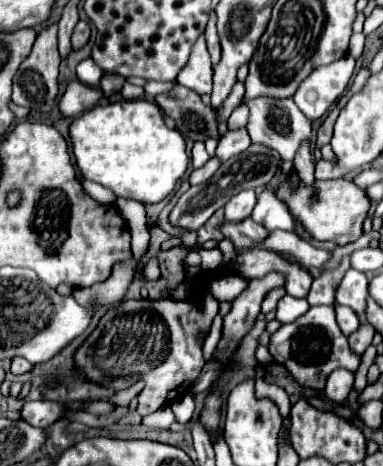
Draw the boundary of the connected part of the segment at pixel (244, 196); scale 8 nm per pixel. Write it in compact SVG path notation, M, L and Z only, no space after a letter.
M244 190L244 192L238 192L234 198L230 198L230 202L224 206L226 212L224 212L224 218L228 222L238 222L238 220L244 220L252 214L254 210L254 204L256 204L256 194L254 190Z

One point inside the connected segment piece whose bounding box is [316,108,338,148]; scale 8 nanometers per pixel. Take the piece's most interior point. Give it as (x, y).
(325, 133)

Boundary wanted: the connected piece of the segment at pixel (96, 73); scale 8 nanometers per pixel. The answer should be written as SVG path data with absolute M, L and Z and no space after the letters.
M86 58L86 60L82 60L82 62L78 64L76 74L78 74L78 80L82 80L82 84L98 88L100 78L102 78L102 74L104 74L104 72L102 72L102 70L98 70L98 66L94 64L94 60L92 60L92 58Z

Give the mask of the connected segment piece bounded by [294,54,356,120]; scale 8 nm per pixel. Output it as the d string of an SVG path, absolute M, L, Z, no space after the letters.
M346 54L338 62L314 70L300 84L298 92L294 94L294 102L306 118L316 120L328 112L332 102L346 90L354 74L354 64L356 60Z

